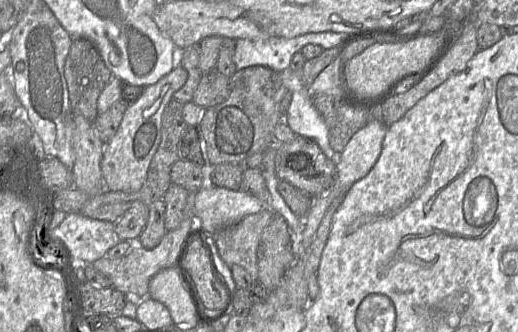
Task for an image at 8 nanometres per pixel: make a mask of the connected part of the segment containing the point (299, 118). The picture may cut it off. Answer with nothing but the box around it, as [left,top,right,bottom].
[284,88,338,159]

